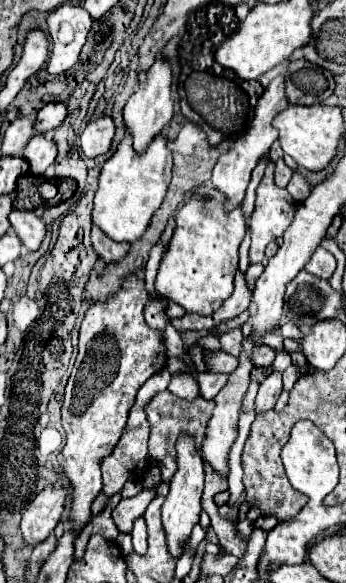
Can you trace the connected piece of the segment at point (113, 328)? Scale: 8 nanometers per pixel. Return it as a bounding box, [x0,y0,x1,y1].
[62,276,166,534]

